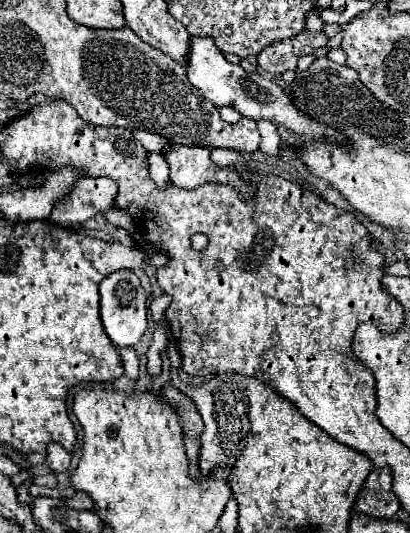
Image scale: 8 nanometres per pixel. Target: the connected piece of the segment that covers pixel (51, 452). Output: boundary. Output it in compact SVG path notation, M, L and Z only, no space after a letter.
M49 444L49 450L47 450L47 460L49 468L59 474L59 472L65 472L69 468L69 462L71 462L71 454L65 452L59 444Z

